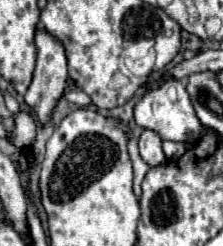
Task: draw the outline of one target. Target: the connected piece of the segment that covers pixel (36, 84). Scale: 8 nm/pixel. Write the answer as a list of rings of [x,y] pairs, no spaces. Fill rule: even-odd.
[[[36,30],[34,42],[38,50],[36,70],[24,100],[36,112],[40,122],[48,122],[56,100],[64,94],[66,88],[66,52],[56,38],[46,34],[46,30]]]

